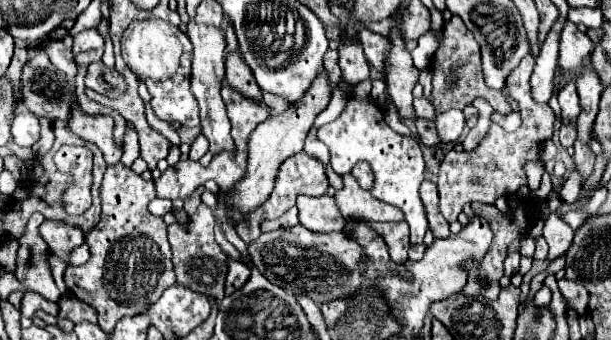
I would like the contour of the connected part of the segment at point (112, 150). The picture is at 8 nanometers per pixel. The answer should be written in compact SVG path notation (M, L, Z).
M77 105L73 109L73 117L69 121L69 127L79 137L83 137L83 139L95 143L99 149L103 149L103 155L105 155L107 163L120 162L123 150L115 147L113 141L111 141L113 119L109 119L109 117L89 117L89 115L83 113L81 105Z

